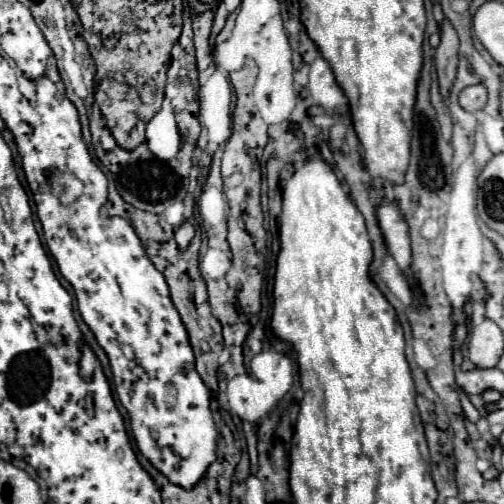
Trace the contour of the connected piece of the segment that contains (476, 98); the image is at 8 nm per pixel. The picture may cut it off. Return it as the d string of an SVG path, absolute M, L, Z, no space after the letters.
M471 85L471 87L465 87L461 93L459 93L459 105L469 111L469 113L475 113L479 109L483 109L487 103L487 89L485 85Z

